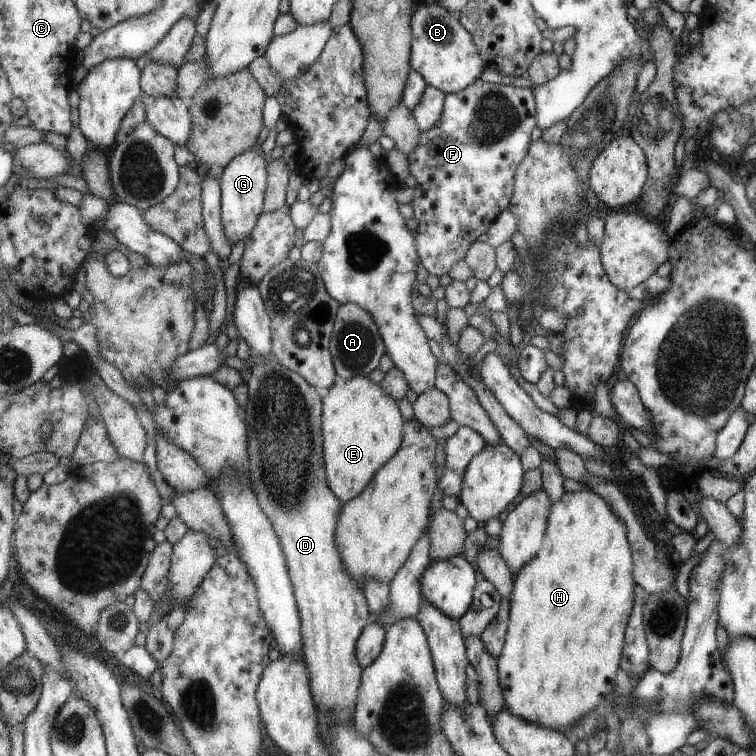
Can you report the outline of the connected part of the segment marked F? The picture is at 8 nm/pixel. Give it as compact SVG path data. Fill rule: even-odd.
M480 79L459 93L444 96L442 111L436 125L420 131L417 144L407 154L408 170L417 184L409 202L418 225L415 245L420 264L428 274L438 278L447 272L453 263L462 260L465 250L489 228L495 216L505 210L512 200L513 174L515 168L528 153L529 132L535 126L536 109L531 88L486 83Z

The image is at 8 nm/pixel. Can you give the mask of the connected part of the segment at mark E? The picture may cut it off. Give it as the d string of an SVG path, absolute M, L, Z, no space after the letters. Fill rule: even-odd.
M364 376L349 377L339 385L331 384L324 396L321 414L323 415L321 434L324 437L325 474L329 474L329 486L333 486L333 494L336 494L341 502L351 501L371 481L373 473L399 449L401 442L399 430L404 422L399 416L393 397L385 394L378 384L371 384Z

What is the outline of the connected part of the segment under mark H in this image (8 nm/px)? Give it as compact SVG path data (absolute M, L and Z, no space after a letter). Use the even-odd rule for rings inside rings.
M587 489L565 491L556 503L551 503L551 512L548 514L548 522L545 525L544 540L539 552L525 566L516 572L512 582L512 591L508 601L508 625L504 636L504 643L496 657L496 676L499 688L502 692L504 706L508 711L526 721L537 723L542 727L549 727L561 732L569 725L577 722L580 716L595 709L603 698L609 698L609 692L613 690L613 678L617 672L617 662L621 648L624 648L623 630L625 622L628 622L629 610L633 606L633 581L631 580L631 549L628 541L628 530L624 522L609 508L596 492Z

